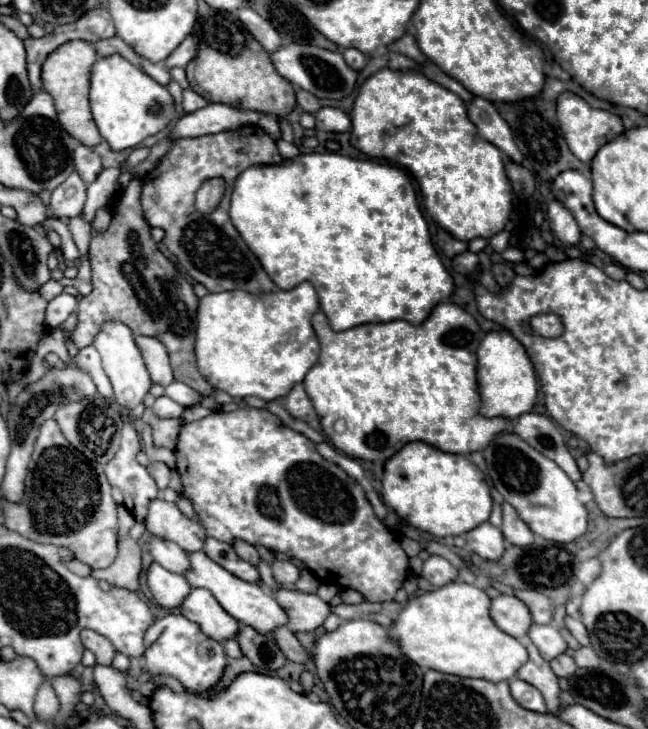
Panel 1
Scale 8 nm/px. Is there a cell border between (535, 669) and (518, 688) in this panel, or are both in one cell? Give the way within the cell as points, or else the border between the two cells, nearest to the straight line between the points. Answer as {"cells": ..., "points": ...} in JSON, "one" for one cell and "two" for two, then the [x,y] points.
{"cells":"two","points":[[516,677],[533,685],[540,691],[546,702],[548,712]]}

